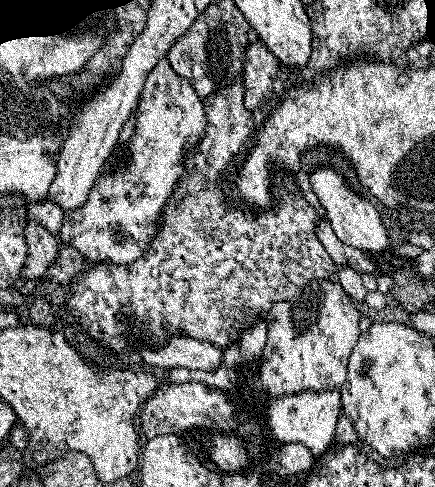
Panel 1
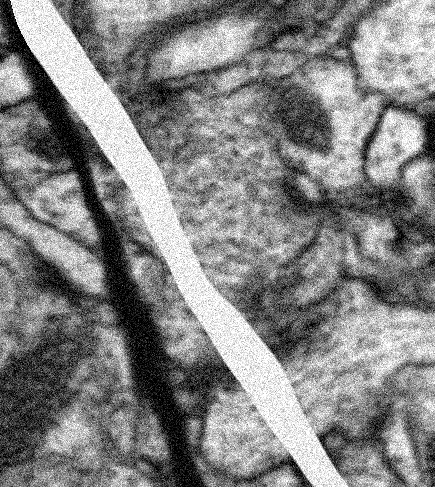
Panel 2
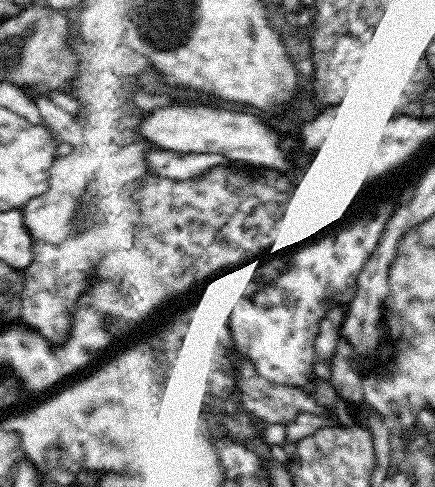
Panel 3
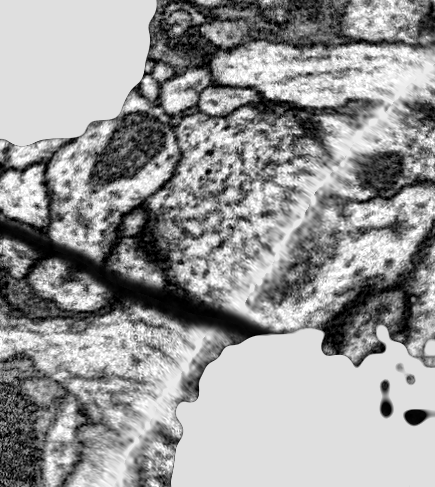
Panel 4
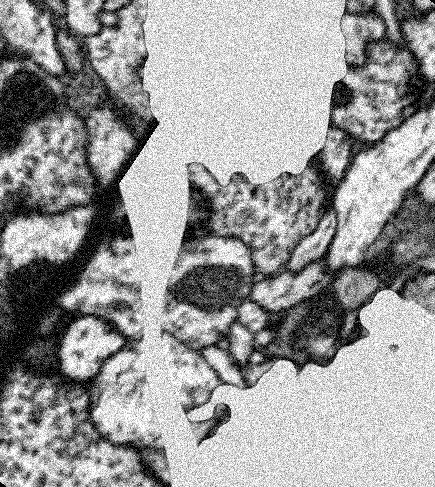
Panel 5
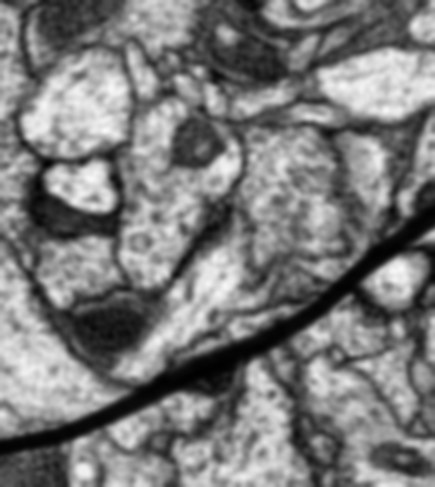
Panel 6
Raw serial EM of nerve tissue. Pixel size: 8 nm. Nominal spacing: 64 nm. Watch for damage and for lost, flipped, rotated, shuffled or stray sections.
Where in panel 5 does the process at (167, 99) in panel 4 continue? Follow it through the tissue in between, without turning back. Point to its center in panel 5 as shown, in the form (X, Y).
(282, 291)

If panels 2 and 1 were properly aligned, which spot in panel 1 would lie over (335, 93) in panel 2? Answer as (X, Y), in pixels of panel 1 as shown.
(336, 328)

